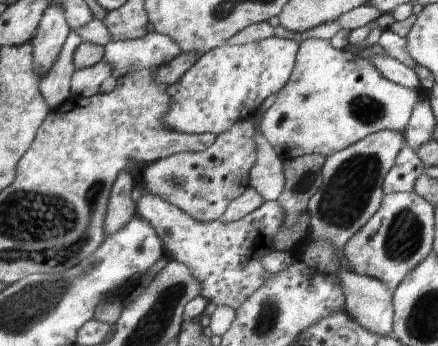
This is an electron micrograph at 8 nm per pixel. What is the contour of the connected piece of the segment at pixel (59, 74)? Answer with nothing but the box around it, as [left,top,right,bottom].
[39,31,79,110]

